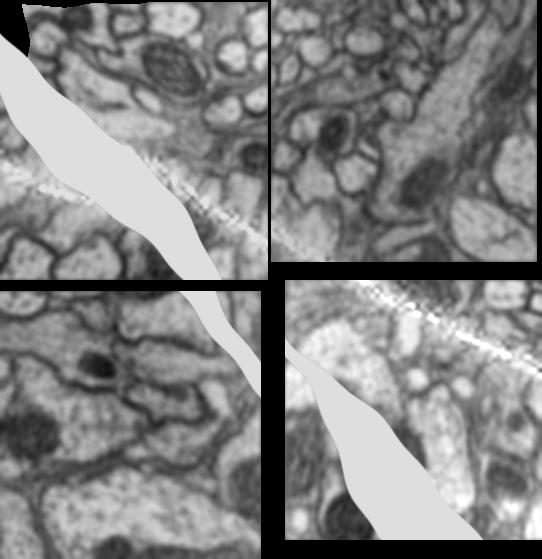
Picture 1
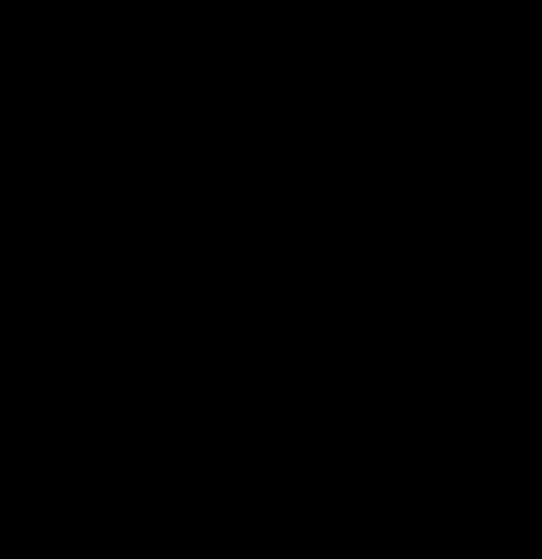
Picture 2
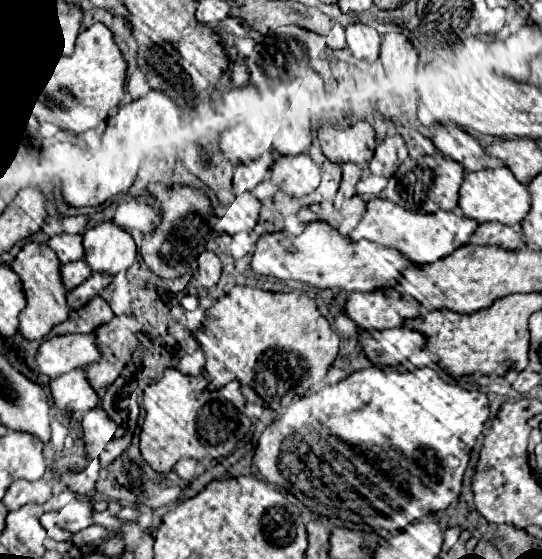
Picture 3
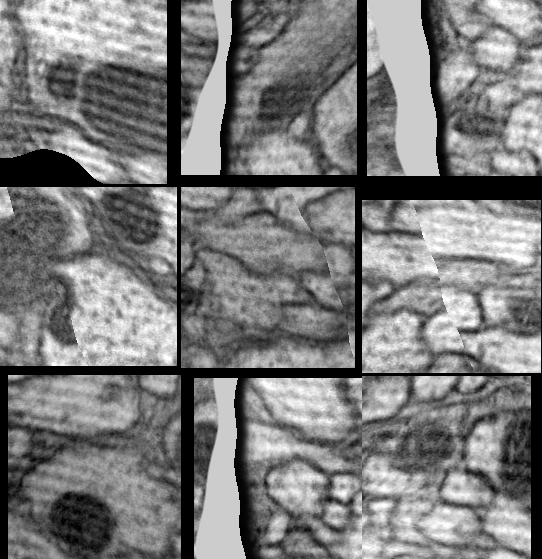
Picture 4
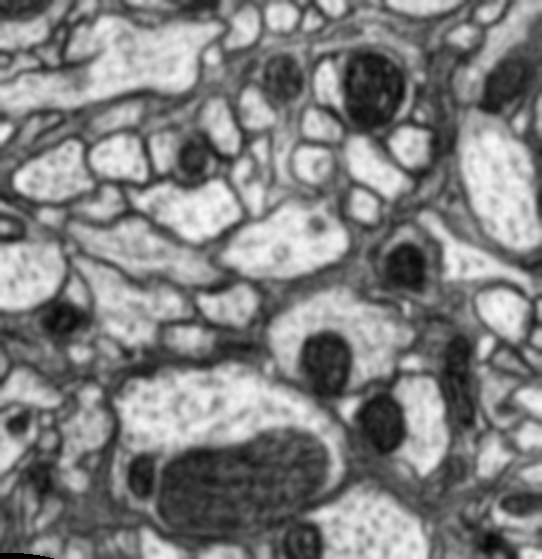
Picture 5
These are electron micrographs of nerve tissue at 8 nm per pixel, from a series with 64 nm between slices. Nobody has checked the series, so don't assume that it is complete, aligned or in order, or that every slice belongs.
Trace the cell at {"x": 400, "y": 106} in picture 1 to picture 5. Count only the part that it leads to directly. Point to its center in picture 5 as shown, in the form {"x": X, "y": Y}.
{"x": 468, "y": 36}

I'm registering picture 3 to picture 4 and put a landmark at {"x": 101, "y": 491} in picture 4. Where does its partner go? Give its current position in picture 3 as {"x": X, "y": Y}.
{"x": 263, "y": 336}

